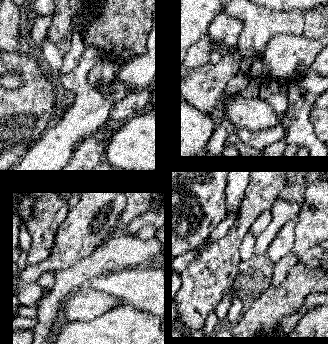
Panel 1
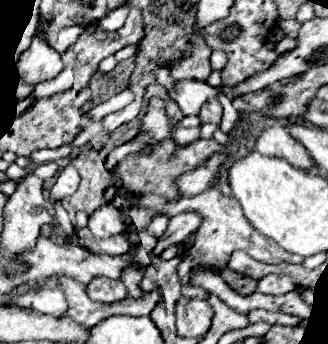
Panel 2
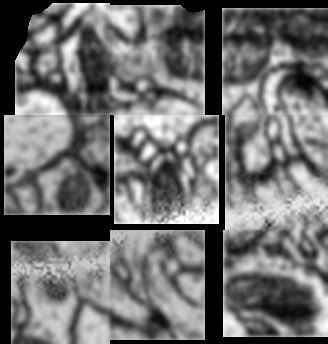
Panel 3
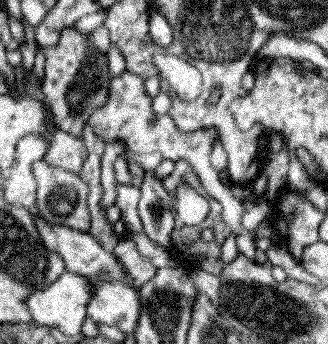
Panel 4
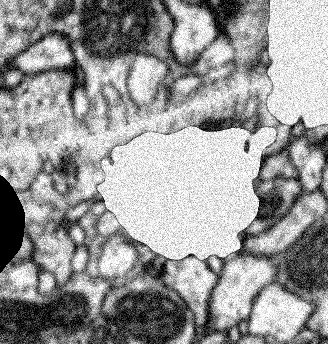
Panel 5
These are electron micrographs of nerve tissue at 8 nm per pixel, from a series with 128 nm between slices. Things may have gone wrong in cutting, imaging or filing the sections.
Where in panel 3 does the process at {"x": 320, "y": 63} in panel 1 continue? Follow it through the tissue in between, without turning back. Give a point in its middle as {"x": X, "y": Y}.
{"x": 25, "y": 195}

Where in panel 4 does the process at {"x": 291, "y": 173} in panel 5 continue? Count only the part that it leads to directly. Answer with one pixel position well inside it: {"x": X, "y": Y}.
{"x": 66, "y": 153}

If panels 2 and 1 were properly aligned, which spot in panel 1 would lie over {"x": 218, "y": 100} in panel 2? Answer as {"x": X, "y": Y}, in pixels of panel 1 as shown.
{"x": 34, "y": 287}

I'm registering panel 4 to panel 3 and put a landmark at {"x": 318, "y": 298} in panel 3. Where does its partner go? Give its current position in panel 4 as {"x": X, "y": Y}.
{"x": 288, "y": 310}

